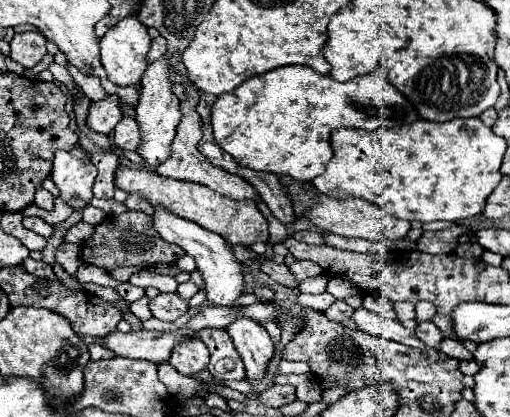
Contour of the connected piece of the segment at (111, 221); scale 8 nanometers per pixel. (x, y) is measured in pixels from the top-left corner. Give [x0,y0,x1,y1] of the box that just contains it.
[81,210,185,272]

